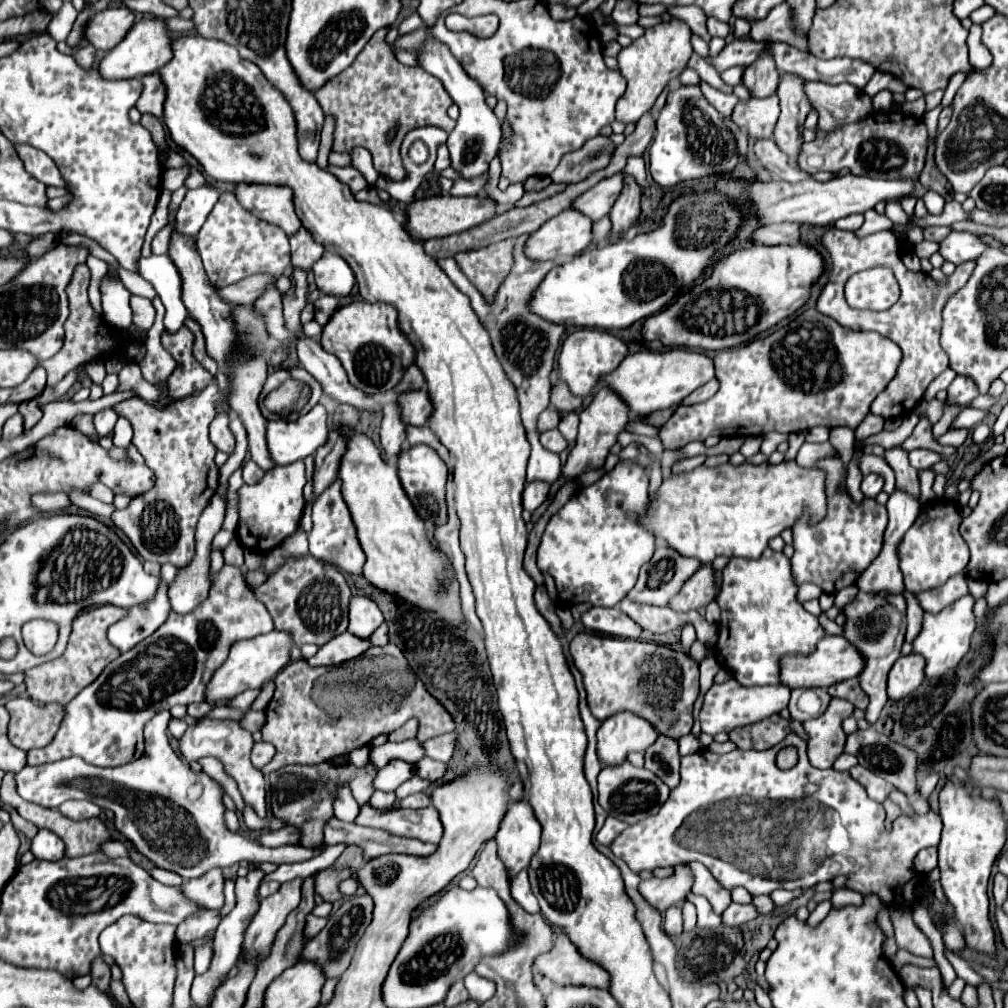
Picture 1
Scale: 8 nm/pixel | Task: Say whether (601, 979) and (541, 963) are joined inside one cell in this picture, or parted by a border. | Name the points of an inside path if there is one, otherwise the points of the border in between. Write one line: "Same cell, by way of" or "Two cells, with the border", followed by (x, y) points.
Same cell, by way of (571, 967)

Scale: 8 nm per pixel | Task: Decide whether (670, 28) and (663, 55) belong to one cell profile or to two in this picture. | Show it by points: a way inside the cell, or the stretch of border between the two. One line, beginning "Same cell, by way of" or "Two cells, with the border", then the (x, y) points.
Same cell, by way of (662, 42)

